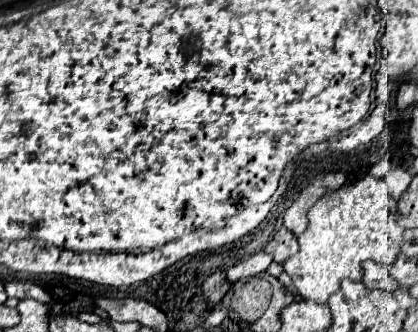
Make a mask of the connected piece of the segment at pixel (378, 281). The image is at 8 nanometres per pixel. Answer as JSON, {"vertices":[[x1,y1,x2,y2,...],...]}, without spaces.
{"vertices":[[365,262,363,270,365,270,365,278,363,278,363,284,365,284,365,286,369,286,369,288,389,290,389,292,395,292,395,290,399,288,397,280,391,278,387,266,383,266,383,264,375,264,375,262]]}

